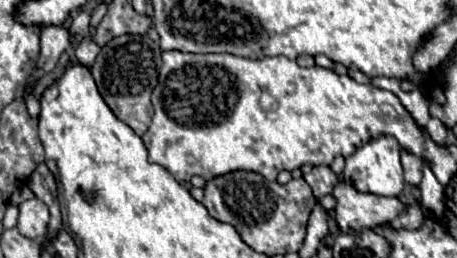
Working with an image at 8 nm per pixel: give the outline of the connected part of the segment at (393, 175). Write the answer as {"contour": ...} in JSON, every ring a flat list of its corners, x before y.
{"contour":[[379,136,367,142,365,146,357,148,357,152,347,158,343,180,351,182,359,192,371,192,377,196,401,196,405,188,405,178,403,178,399,152,401,148,393,136]]}

